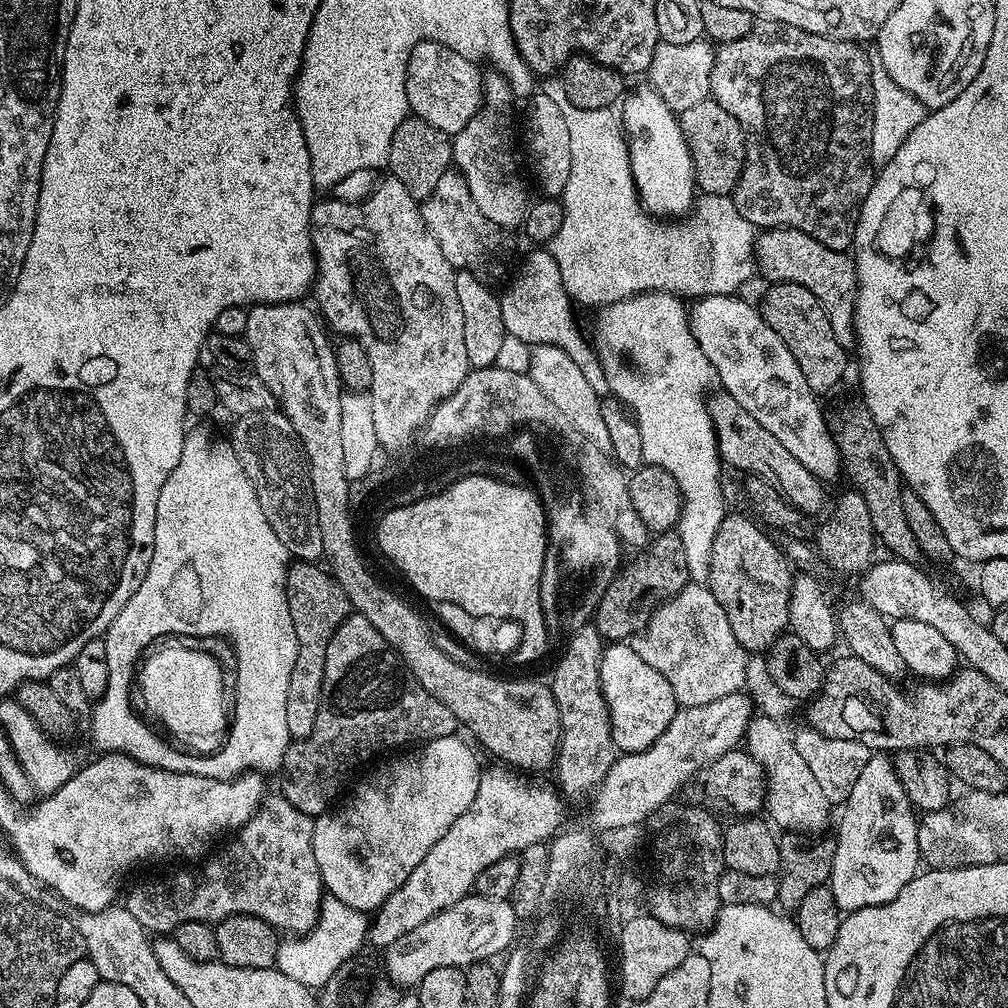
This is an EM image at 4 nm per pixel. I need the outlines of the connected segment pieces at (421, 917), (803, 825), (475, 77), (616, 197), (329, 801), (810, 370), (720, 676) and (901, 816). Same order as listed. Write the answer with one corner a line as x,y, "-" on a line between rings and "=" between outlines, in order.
485,771
481,775
478,794
474,794
474,802
470,802
466,814
430,846
426,858
410,870
410,878
406,878
406,882
386,898
384,905
376,909
368,929
369,945
373,944
379,950
389,948
422,922
469,895
482,870
499,859
516,856
530,846
551,841
561,831
565,803
561,793
555,787
527,784
514,776
513,771
504,771
508,772
=
760,714
753,715
746,733
746,751
764,768
766,813
768,812
769,816
767,816
767,819
777,829
787,830
789,832
806,832
809,834
816,834
821,830
827,829
824,827
828,824
828,808
830,809
830,802
826,798
826,794
822,794
822,789
818,787
818,781
815,780
810,766
806,766
806,761
803,760
802,754
798,754
798,750
792,741
792,732
789,729
784,729
778,721
771,720
768,716
760,716
=
423,40
407,60
406,96
409,111
449,136
460,133
483,103
483,73
473,59
451,45
=
563,80
558,84
542,84
542,92
562,110
570,130
570,176
562,195
564,217
562,226
558,226
558,234
554,234
550,241
550,251
562,274
562,286
566,286
573,301
599,310
606,304
625,300
640,292
672,292
681,298
739,293
739,288
751,278
752,272
754,276
757,271
754,253
758,230
746,222
742,214
738,214
738,206
734,206
731,195
701,195
690,212
692,228
684,224
676,224
673,228
655,224
642,207
636,194
637,185
632,181
633,171
621,113
615,107
582,110
574,106
574,102
566,98
=
350,614
342,622
342,626
334,630
334,638
330,638
330,646
326,646
322,698
314,730
310,730
306,738
292,740
284,755
282,795
290,802
290,806
302,810
302,814
315,818
332,807
337,797
345,791
344,783
351,778
352,771
363,760
370,759
375,752
384,752
387,748
400,748
403,744
416,746
421,742
446,738
453,735
457,728
454,714
450,714
450,710
446,710
446,706
442,706
438,698
422,690
420,683
412,677
412,673
400,661
400,655
390,647
386,638
382,638
382,634
378,634
378,630
370,626
367,618
=
773,283
758,301
758,309
774,333
785,342
814,393
830,391
843,378
844,371
848,368
849,353
838,342
838,338
834,338
834,330
830,330
830,318
826,318
826,310
822,310
818,298
814,298
814,294
806,290
806,286
=
689,582
680,593
670,597
651,613
648,624
643,631
630,640
632,649
670,682
670,690
674,690
674,698
681,708
690,706
706,706
706,702
714,702
717,698
726,698
726,694
734,694
745,687
748,680
748,660
750,653
734,638
734,630
730,630
730,618
726,618
726,610
718,606
718,598
703,584
=
869,755
866,766
862,766
858,774
858,782
854,782
854,790
850,790
842,805
842,811
840,829
834,832
834,866
827,882
827,887
834,894
834,902
844,914
862,910
866,906
888,904
898,898
898,894
902,894
902,886
916,877
922,861
918,850
918,816
906,798
902,782
898,782
898,774
887,755

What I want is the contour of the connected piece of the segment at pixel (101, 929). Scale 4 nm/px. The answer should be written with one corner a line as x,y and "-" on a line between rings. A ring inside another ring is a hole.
113,906
103,908
100,912
80,912
75,917
75,922
76,929
86,942
87,959
98,966
101,980
113,980
122,986
130,986
134,984
136,964
138,968
146,968
148,972
150,965
156,963
156,958
150,958
153,941
149,933
140,925
138,918
128,912
127,907

